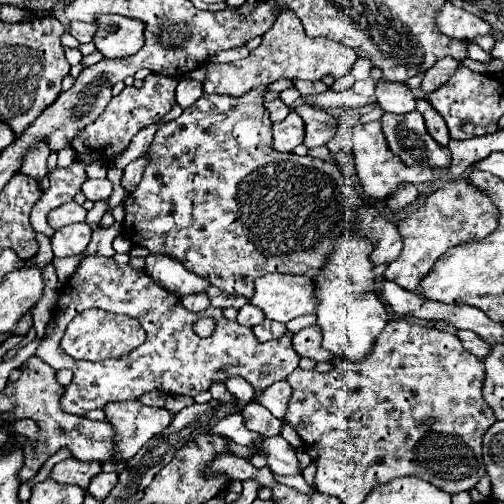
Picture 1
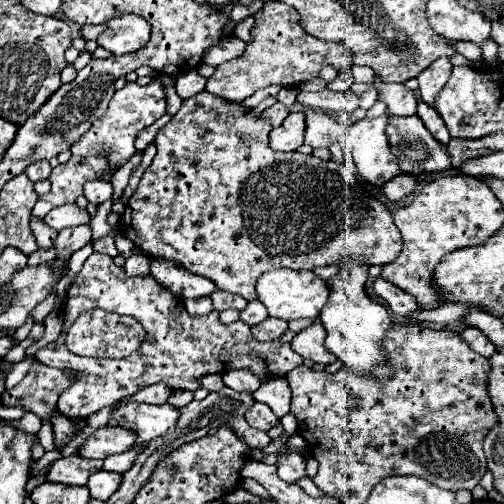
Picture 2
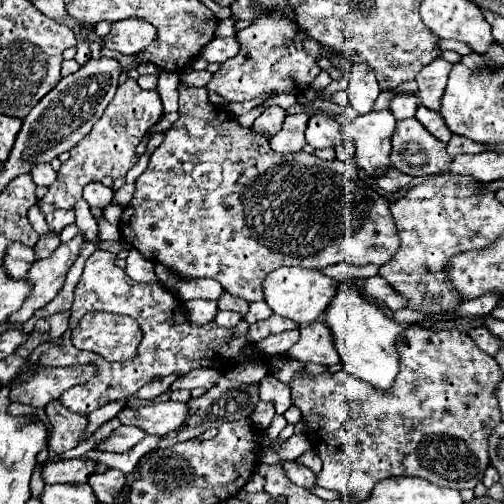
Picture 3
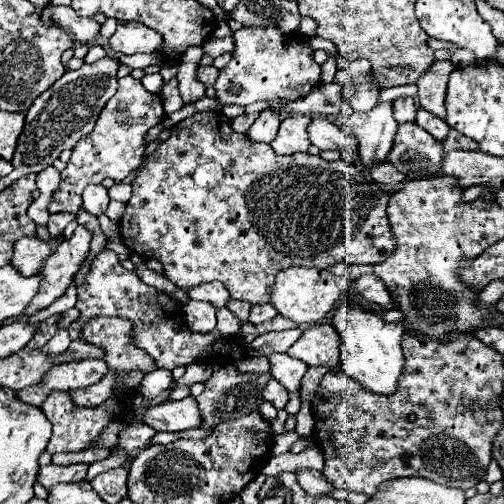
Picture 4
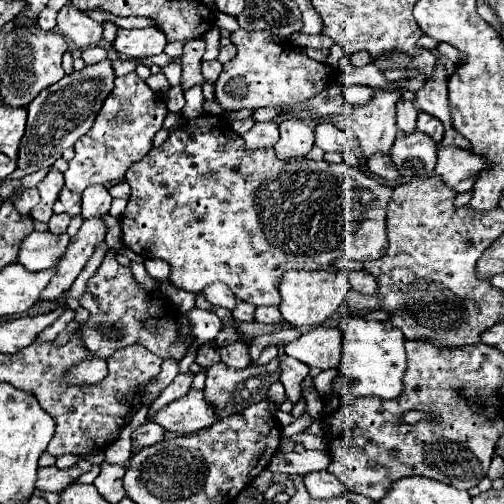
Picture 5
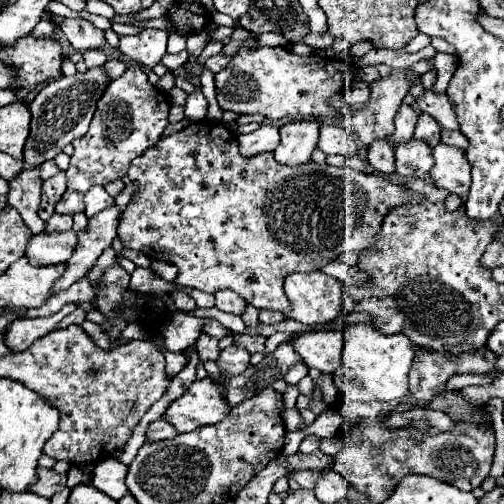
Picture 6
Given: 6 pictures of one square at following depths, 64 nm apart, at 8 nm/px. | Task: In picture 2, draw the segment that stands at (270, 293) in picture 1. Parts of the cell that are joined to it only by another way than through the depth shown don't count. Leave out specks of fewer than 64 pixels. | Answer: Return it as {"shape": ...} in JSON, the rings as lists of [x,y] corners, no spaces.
{"shape":[[[278,268],[266,272],[264,276],[260,276],[256,284],[256,292],[258,292],[258,300],[266,304],[270,316],[282,318],[286,322],[300,320],[300,318],[318,318],[320,310],[324,308],[330,296],[330,288],[326,280],[316,276],[312,270],[292,270],[292,268]]]}

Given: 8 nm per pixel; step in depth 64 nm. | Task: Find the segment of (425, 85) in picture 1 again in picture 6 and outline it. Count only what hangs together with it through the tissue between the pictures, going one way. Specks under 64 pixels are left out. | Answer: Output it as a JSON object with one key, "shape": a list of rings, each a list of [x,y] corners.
{"shape":[[[424,90],[424,94],[420,96],[420,110],[438,120],[440,126],[450,130],[460,130],[456,112],[446,94],[434,94],[432,90]]]}

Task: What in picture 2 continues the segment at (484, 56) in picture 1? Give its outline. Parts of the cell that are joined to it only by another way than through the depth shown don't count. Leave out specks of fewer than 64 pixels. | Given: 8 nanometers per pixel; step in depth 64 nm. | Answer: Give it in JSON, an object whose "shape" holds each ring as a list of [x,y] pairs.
{"shape":[[[453,41],[451,46],[459,53],[464,55],[469,61],[481,62],[483,60],[481,48],[471,42]]]}

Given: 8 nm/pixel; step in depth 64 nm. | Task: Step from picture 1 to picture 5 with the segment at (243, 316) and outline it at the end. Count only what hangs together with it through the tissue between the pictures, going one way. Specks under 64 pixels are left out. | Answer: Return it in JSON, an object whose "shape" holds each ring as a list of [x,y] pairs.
{"shape":[[[260,306],[256,310],[256,322],[262,322],[262,324],[272,324],[272,322],[280,322],[282,320],[282,314],[278,308],[268,308],[268,306]]]}

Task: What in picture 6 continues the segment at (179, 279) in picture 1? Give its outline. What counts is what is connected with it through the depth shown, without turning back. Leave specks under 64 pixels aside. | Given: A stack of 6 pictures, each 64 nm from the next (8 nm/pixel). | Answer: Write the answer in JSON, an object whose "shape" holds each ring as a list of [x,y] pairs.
{"shape":[[[216,292],[216,308],[224,310],[224,312],[230,312],[230,314],[236,314],[236,316],[242,316],[248,302],[246,300],[240,300],[240,296],[236,296],[234,292]]]}

